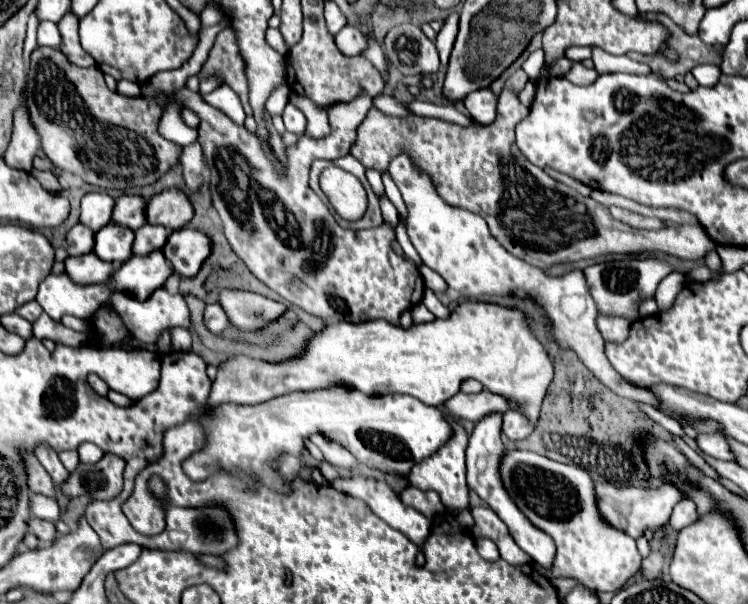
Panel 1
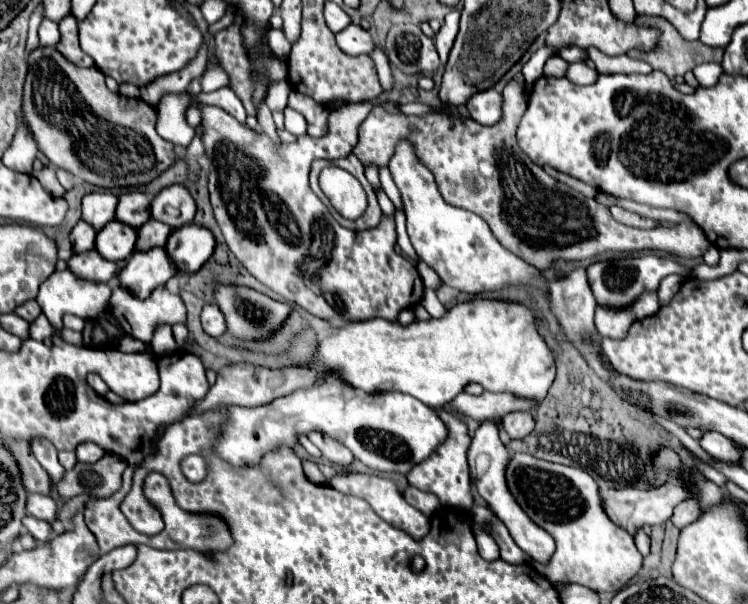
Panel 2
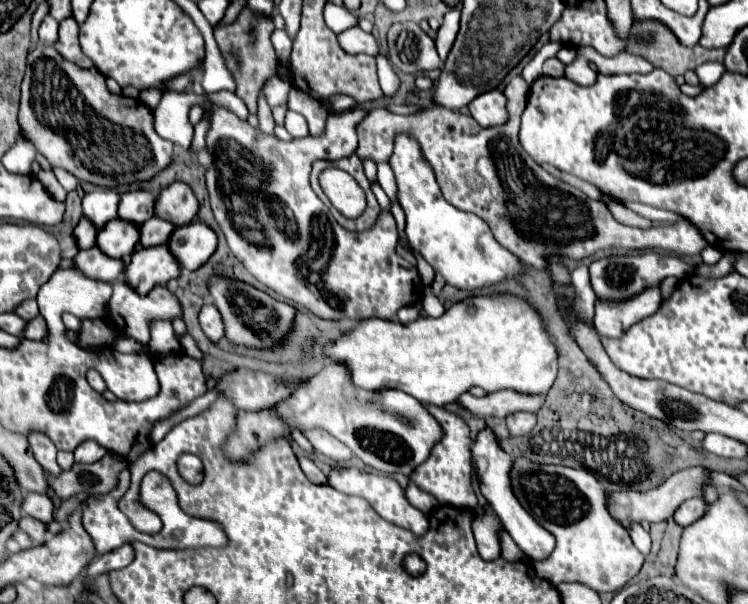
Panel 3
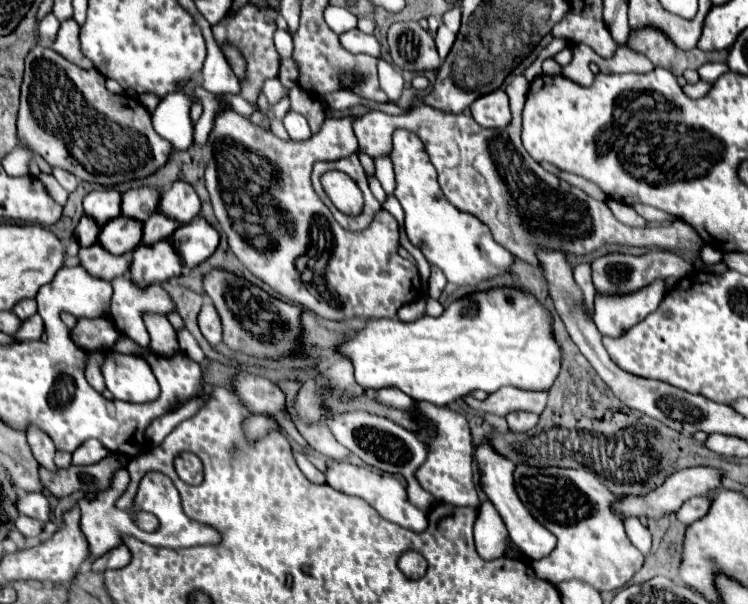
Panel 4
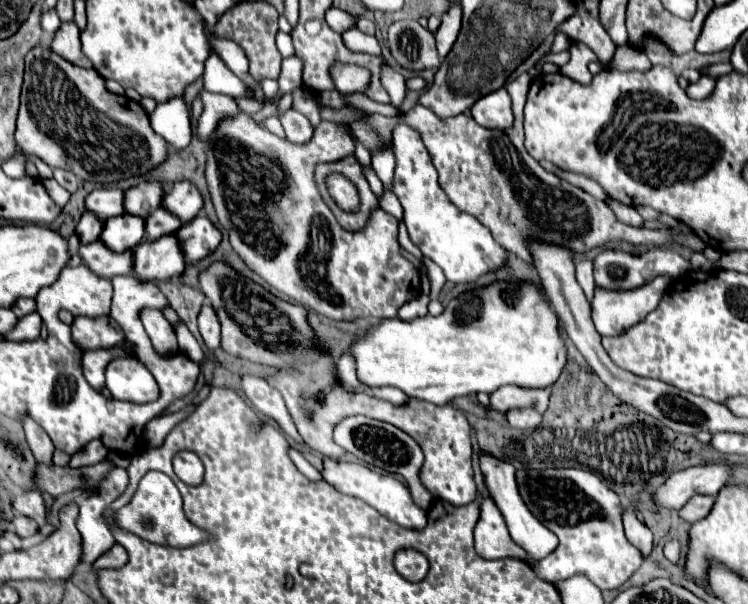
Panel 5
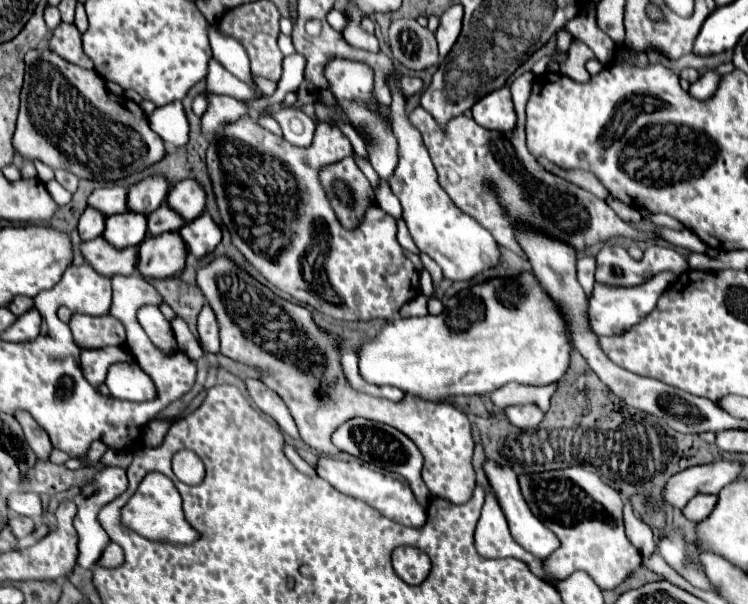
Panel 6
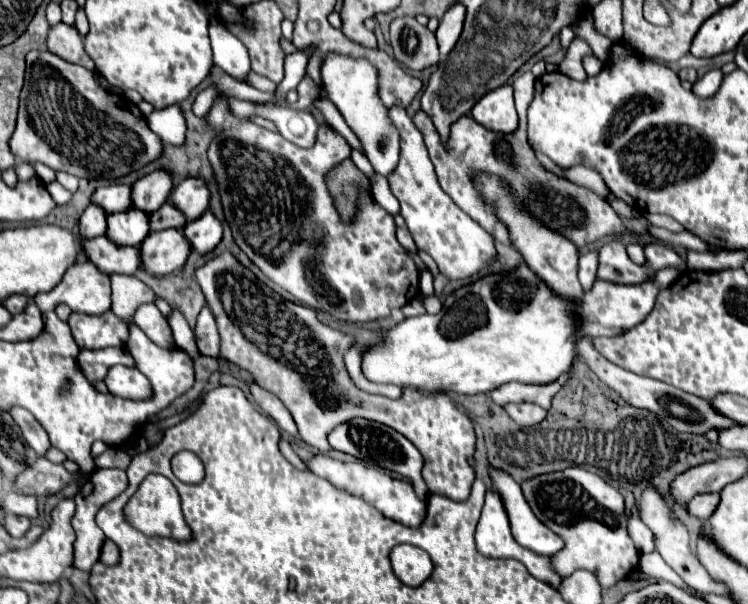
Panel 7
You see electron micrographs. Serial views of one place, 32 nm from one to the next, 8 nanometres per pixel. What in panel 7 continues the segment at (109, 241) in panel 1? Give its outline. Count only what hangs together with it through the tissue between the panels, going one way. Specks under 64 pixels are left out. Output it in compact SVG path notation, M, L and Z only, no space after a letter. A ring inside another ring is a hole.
M130 208L108 216L106 236L118 246L140 246L144 236L148 236L148 214Z

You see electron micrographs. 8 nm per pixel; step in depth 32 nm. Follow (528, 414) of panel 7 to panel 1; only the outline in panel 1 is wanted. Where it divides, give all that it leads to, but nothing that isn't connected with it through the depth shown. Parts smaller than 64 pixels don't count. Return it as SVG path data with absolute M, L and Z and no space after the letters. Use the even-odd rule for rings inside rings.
M504 412L504 424L502 424L502 432L508 436L510 442L518 442L524 440L534 428L530 424L526 424L524 416L518 416L518 412Z

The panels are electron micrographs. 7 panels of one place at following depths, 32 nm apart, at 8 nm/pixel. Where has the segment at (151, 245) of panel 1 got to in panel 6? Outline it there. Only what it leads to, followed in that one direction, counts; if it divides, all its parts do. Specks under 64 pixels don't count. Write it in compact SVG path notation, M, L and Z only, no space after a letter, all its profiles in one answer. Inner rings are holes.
M162 204L152 216L148 216L148 236L160 236L164 232L176 232L184 226L184 220L176 216L166 204Z

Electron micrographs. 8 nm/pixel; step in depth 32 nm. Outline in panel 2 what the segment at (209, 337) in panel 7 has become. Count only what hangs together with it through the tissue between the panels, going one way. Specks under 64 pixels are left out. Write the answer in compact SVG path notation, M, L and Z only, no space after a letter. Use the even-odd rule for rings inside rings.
M216 304L204 306L204 310L202 310L202 326L204 326L204 330L206 330L210 336L214 336L214 338L222 336L222 332L226 330L224 314L222 314L222 310L220 310Z

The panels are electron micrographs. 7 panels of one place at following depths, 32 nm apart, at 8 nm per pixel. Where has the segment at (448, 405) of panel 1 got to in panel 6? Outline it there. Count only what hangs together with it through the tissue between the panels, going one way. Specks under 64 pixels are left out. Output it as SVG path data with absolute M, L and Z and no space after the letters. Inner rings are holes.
M506 384L492 392L492 404L498 410L506 410L508 406L524 406L524 404L536 404L542 412L548 410L550 396L556 390L556 384L552 386L522 386L522 384Z

